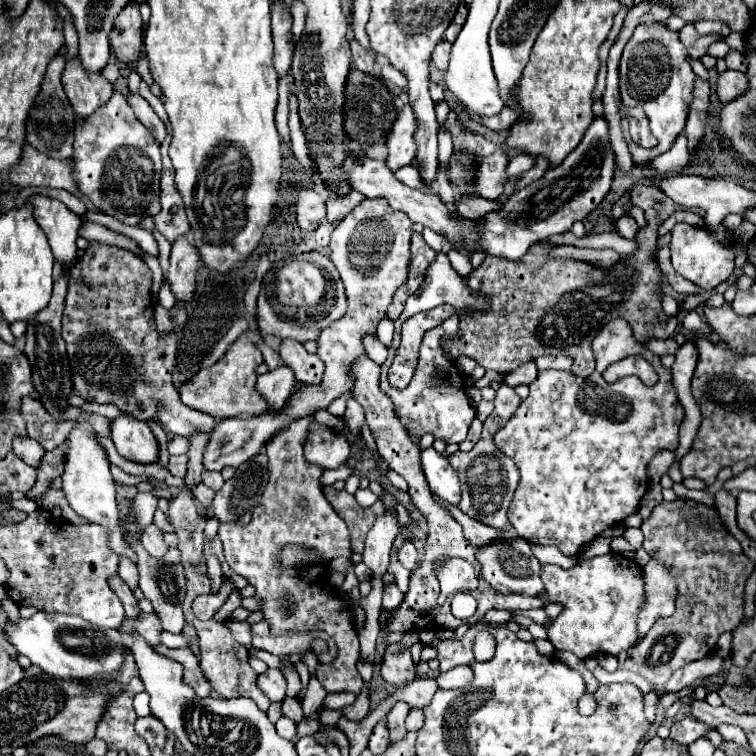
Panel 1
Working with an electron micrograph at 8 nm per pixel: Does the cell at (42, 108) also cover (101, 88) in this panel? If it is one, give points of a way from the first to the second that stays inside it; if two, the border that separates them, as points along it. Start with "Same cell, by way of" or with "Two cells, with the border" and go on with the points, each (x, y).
Two cells, with the border (67, 61), (61, 75), (61, 81), (70, 99), (70, 104), (72, 104), (74, 109), (75, 117)

